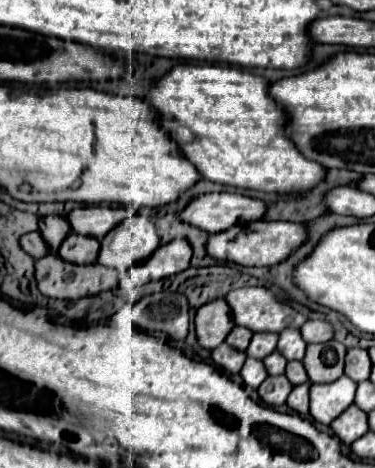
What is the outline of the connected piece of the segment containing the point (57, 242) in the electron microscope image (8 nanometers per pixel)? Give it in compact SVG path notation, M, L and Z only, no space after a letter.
M49 214L49 216L39 218L39 230L41 230L41 236L45 238L45 242L53 250L57 250L61 246L61 242L65 240L65 236L69 234L69 222L63 216Z

